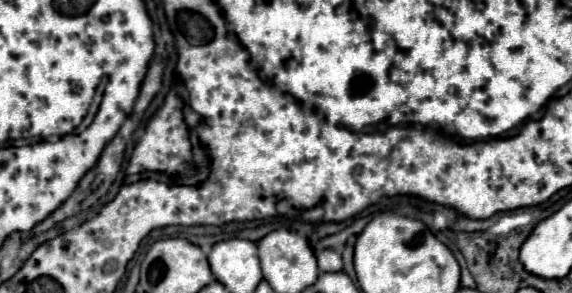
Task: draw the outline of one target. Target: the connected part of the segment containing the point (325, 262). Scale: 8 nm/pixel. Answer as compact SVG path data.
M326 248L316 254L318 258L318 268L320 272L338 272L342 270L342 256L336 248Z

